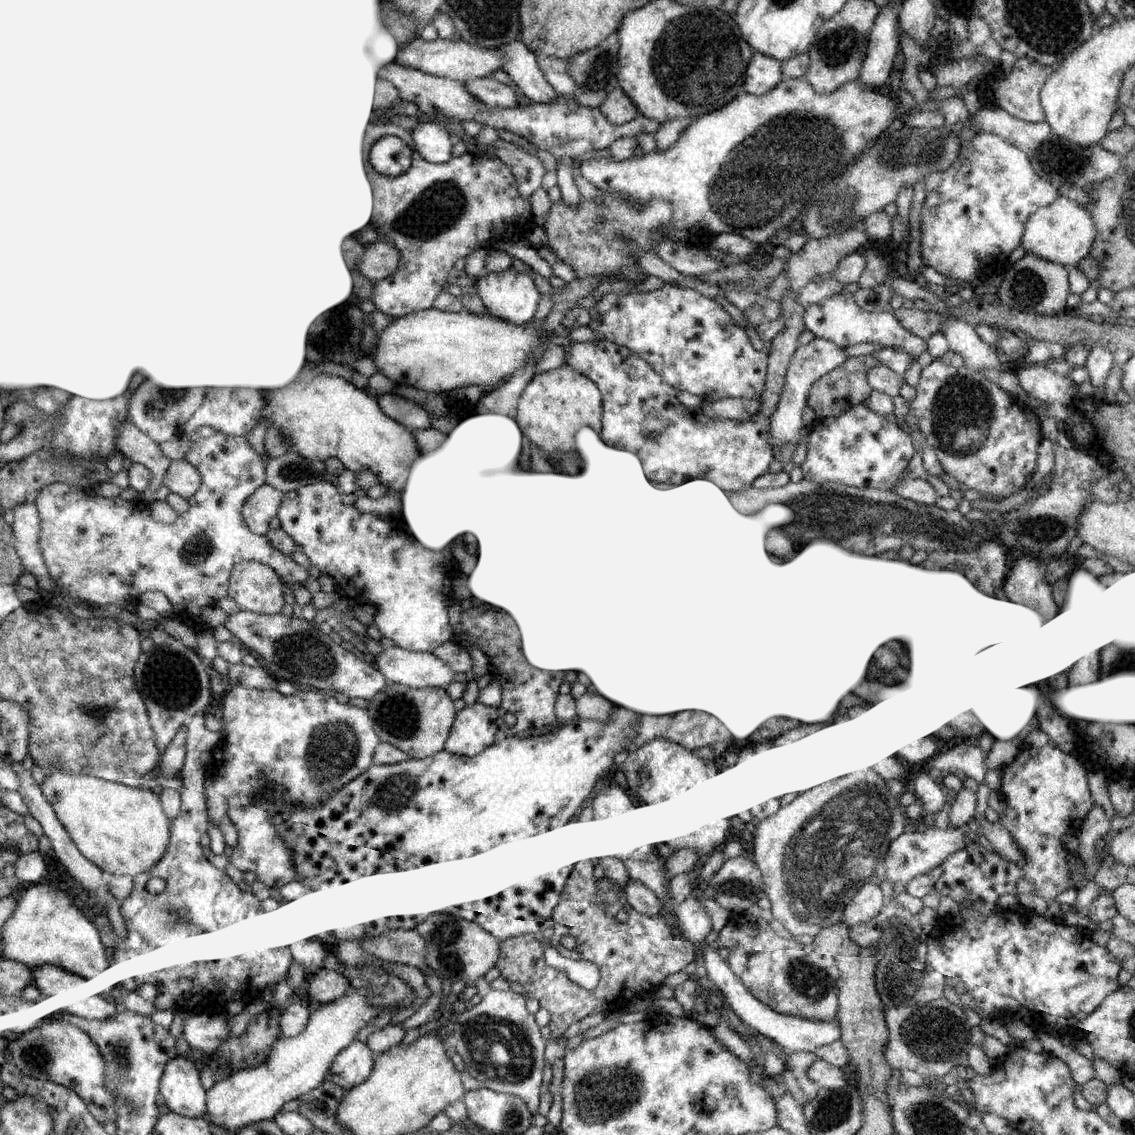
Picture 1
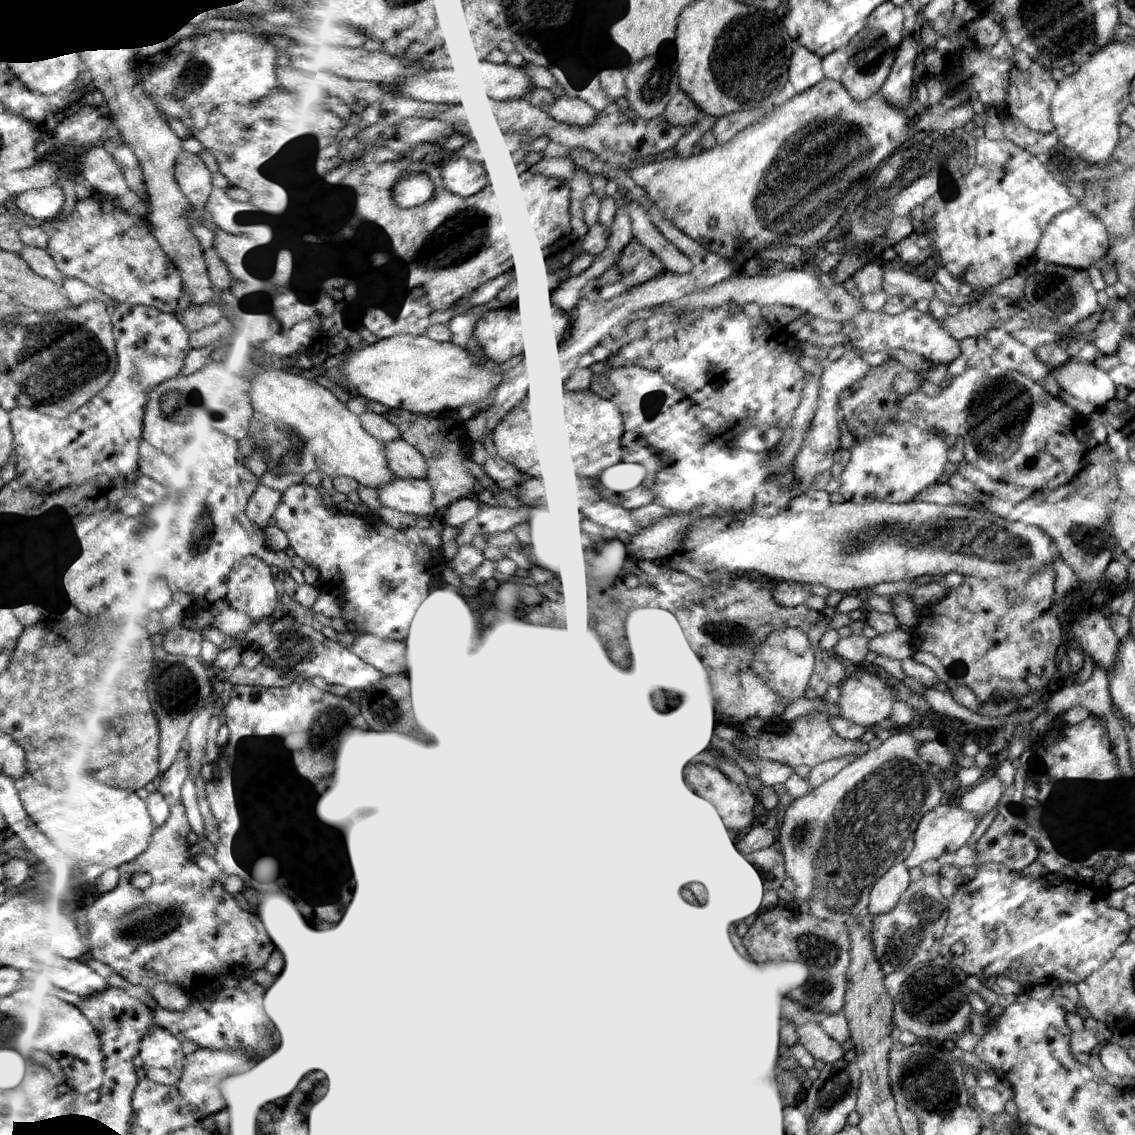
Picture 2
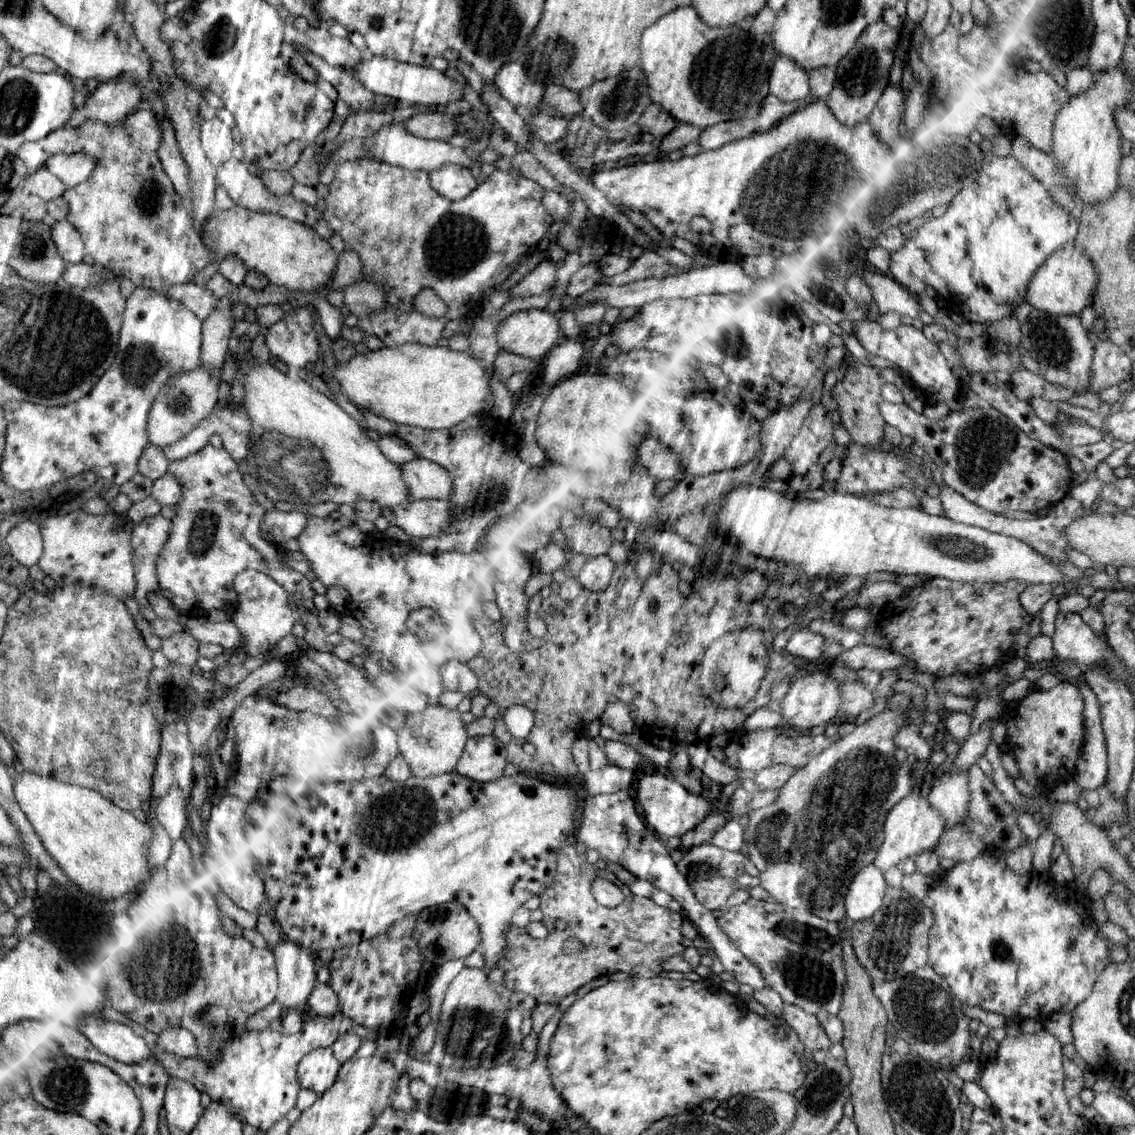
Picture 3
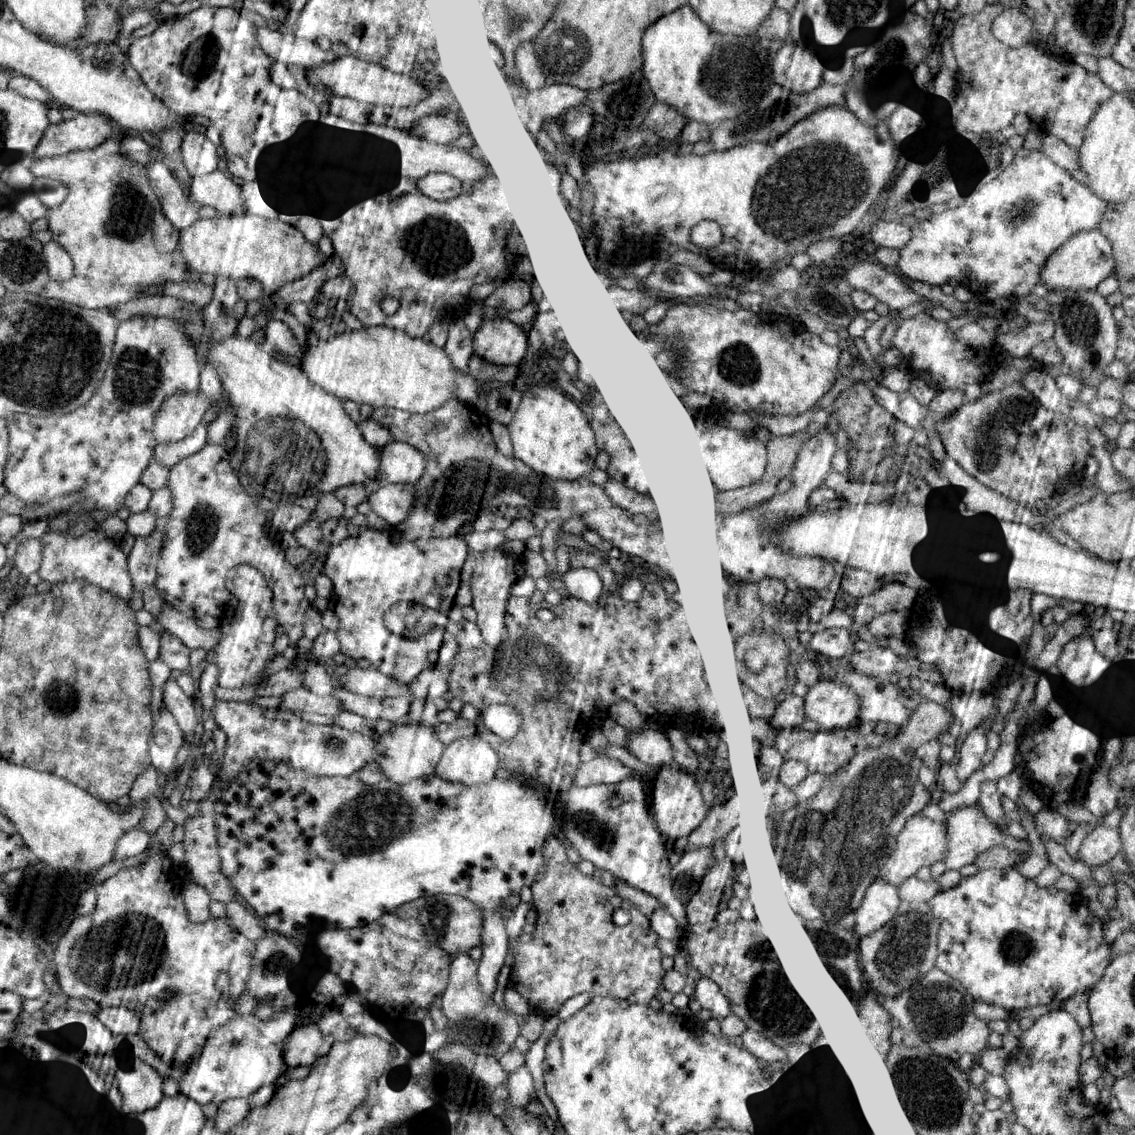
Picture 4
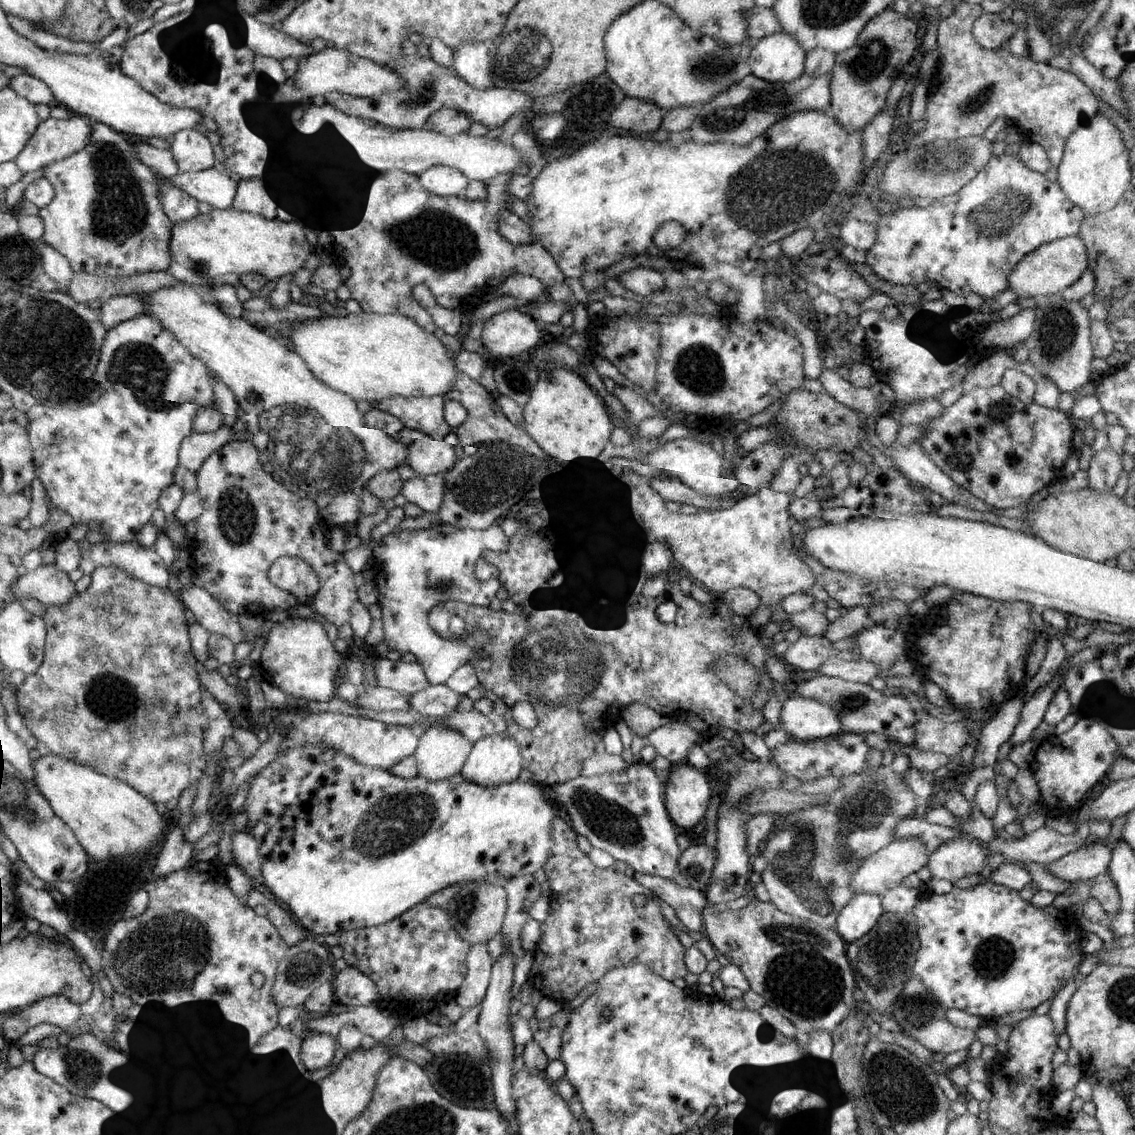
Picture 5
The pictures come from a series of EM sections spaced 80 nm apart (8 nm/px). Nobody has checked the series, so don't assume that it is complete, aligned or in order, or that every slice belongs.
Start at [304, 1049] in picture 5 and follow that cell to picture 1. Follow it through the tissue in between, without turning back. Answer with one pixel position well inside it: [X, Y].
[354, 1065]

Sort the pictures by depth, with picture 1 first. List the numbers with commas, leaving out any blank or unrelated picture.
1, 2, 3, 4, 5

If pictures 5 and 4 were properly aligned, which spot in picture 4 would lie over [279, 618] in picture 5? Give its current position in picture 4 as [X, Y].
[233, 621]

